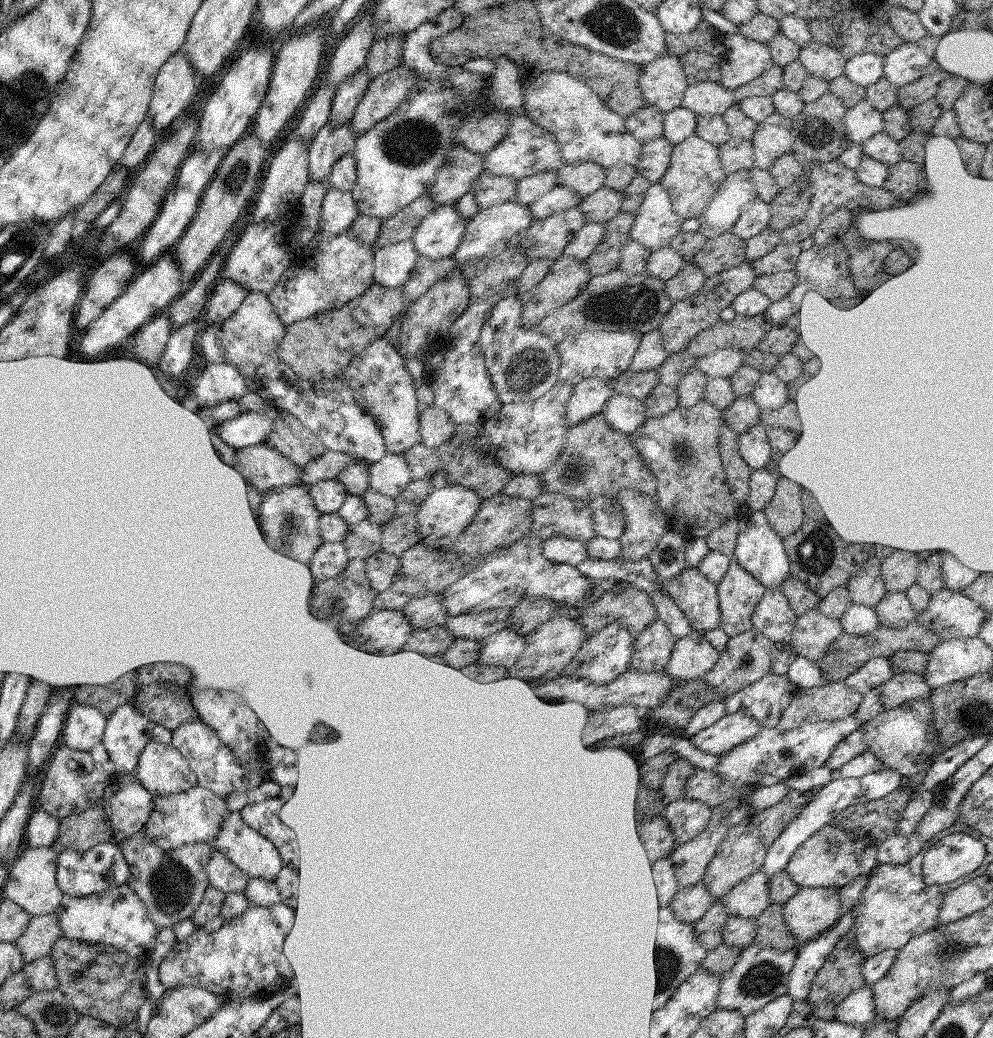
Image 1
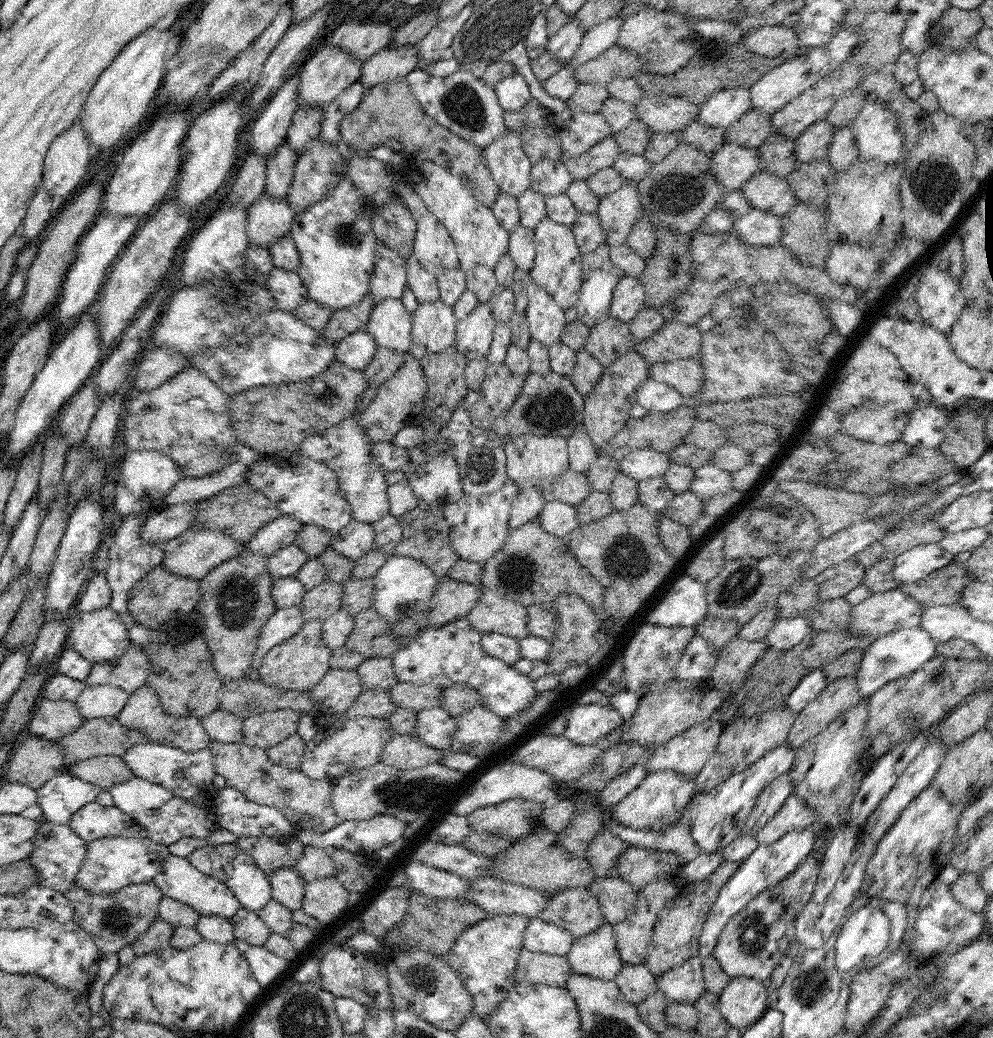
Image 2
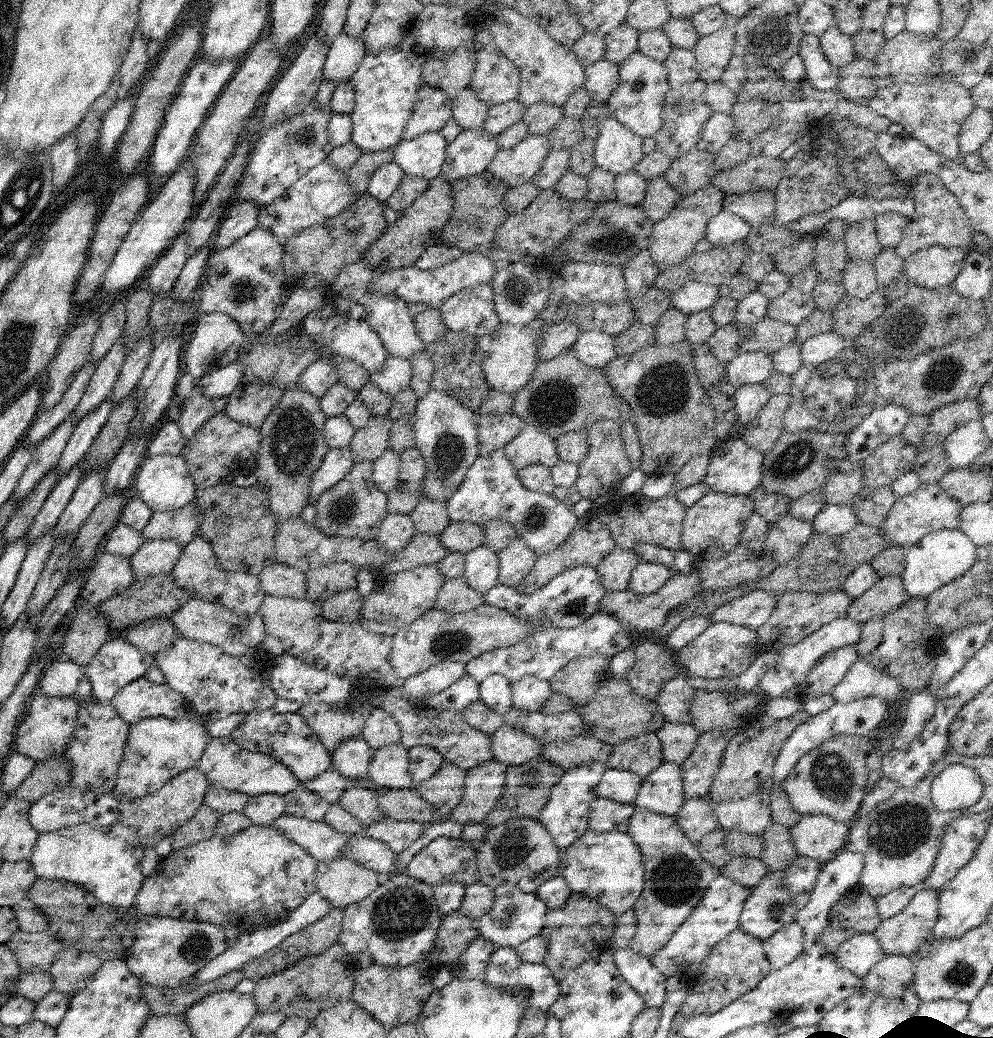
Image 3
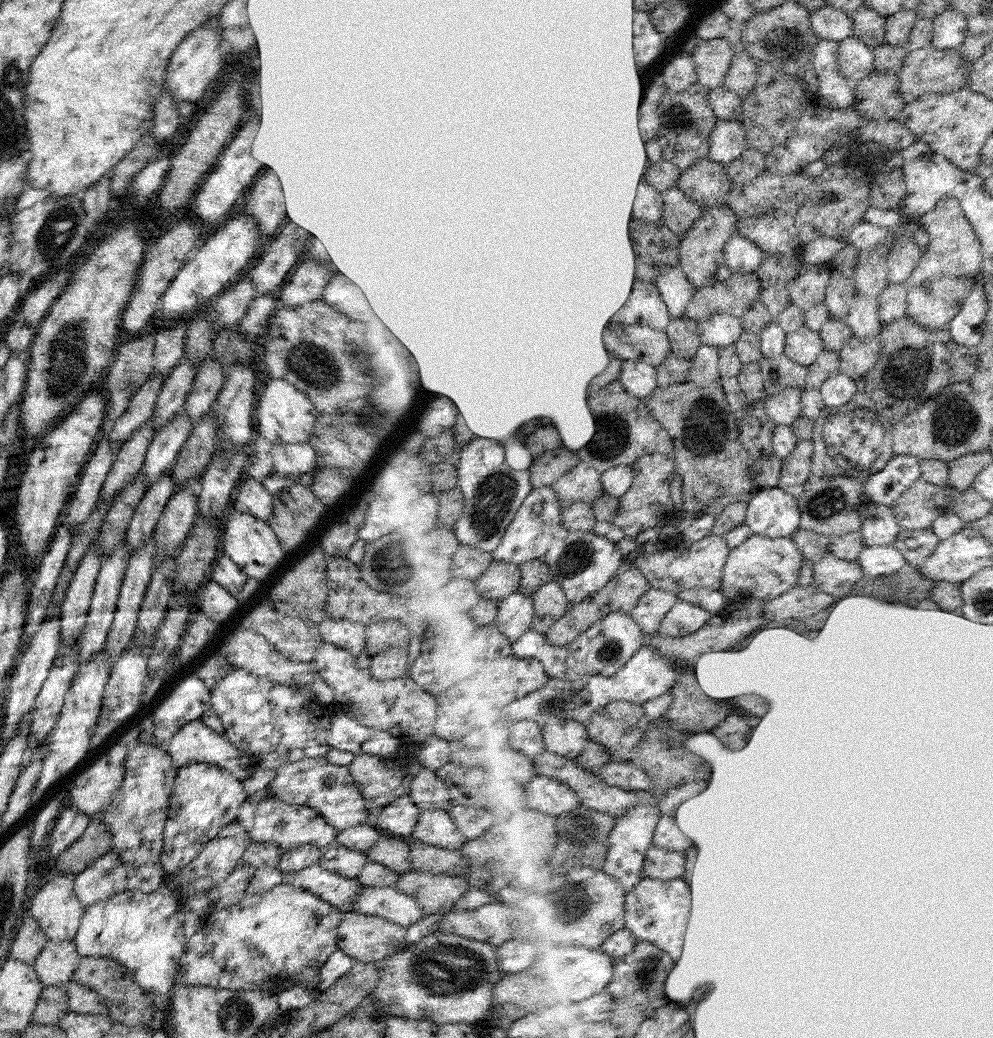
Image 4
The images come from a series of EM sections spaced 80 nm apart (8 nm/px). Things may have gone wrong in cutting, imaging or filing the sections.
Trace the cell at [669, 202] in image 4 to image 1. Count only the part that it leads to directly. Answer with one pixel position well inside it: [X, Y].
[690, 281]

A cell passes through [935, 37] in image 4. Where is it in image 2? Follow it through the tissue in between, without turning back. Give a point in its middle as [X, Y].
[879, 136]

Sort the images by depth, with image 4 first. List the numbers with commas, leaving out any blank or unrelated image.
4, 3, 2, 1

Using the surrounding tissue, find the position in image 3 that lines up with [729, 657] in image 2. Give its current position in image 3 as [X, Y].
[783, 533]

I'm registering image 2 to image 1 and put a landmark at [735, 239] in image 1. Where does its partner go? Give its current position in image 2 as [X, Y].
[618, 327]

